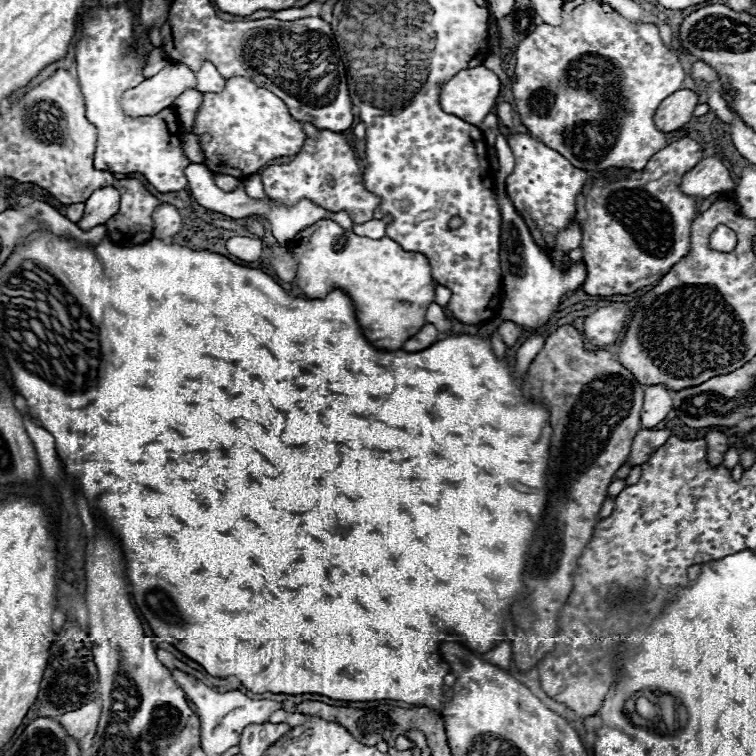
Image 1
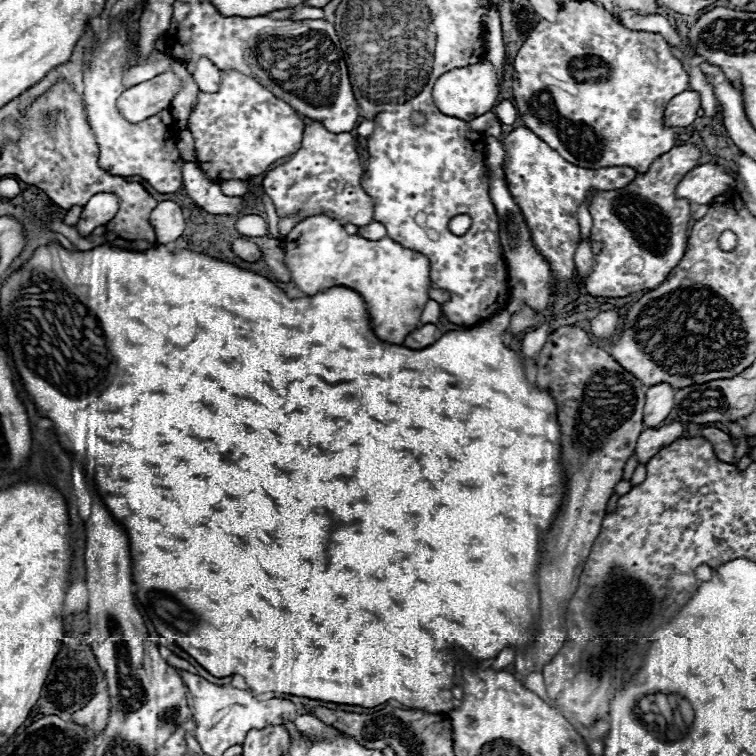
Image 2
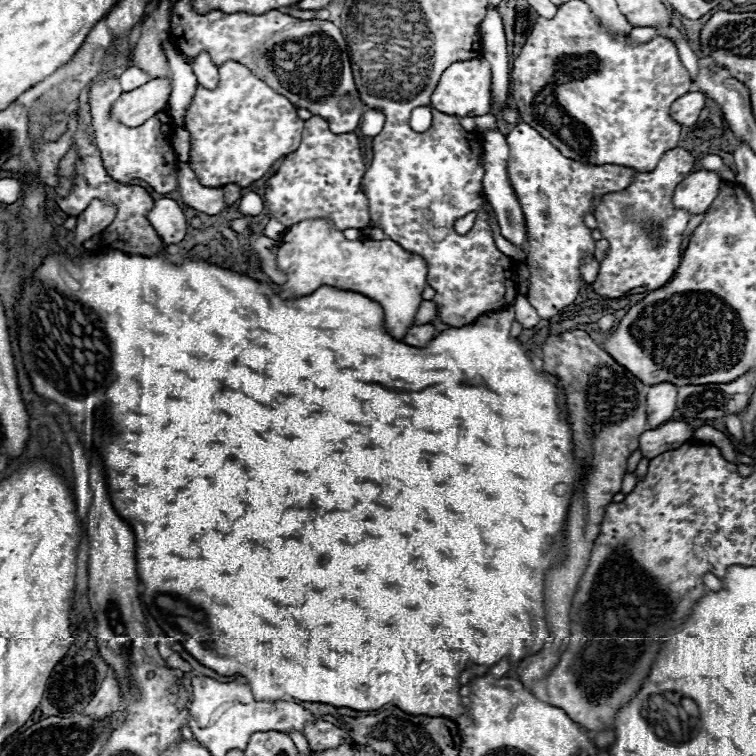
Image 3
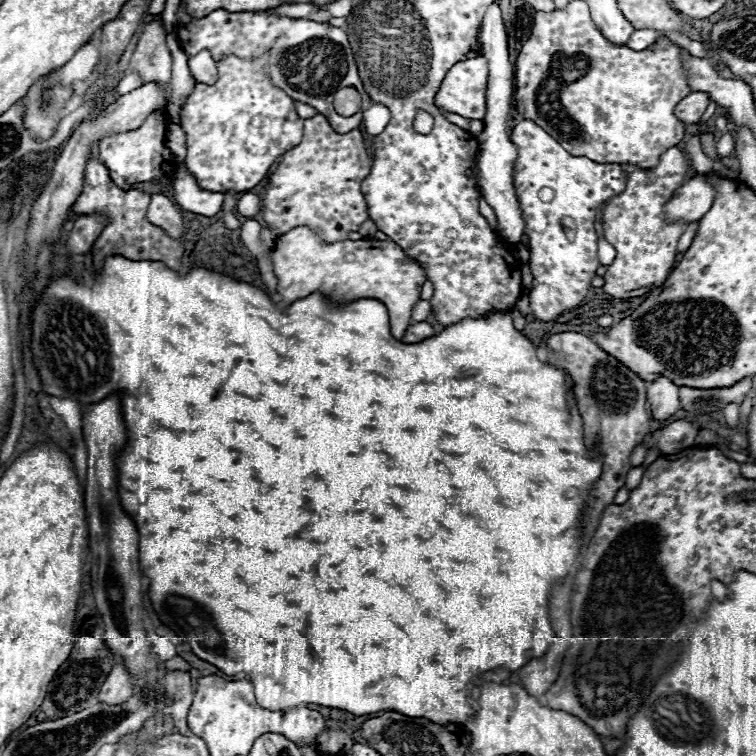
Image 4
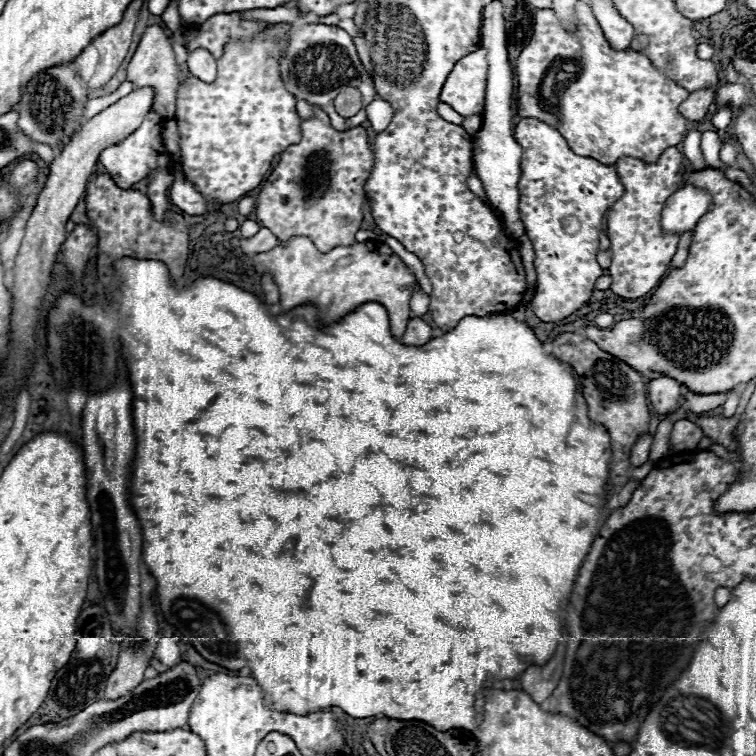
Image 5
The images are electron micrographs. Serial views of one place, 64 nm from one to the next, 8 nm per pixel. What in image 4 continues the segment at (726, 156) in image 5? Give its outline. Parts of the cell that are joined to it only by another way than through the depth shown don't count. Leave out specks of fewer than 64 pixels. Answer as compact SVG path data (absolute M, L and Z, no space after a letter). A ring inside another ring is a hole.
M724 132L722 138L716 142L716 150L718 150L718 154L722 154L722 156L728 156L728 154L734 152L734 140L732 140L732 136L730 136L728 132Z

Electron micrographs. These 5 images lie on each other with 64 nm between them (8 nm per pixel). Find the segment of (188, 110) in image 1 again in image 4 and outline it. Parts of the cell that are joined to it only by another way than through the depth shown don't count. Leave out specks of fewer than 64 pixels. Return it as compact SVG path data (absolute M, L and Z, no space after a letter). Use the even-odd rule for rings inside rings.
M168 34L166 44L168 44L170 54L172 54L172 80L170 80L172 96L170 96L170 102L166 106L166 112L168 112L170 120L174 124L178 124L180 122L180 108L184 106L184 100L192 94L192 88L194 88L196 80L190 74L188 54L180 48L178 38L174 34Z

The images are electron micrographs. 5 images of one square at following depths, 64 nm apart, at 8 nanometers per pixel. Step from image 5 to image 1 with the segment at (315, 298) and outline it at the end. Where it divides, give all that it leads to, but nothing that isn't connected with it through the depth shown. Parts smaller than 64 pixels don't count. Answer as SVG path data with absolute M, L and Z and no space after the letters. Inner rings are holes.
M318 220L316 224L300 230L290 244L292 244L292 256L298 260L296 280L302 292L310 298L324 298L332 290L342 290L350 298L356 298L356 300L360 298L356 318L364 336L374 348L400 350L404 340L414 336L426 323L425 313L428 306L434 302L436 286L430 276L430 264L422 254L406 252L402 250L400 244L396 244L390 238L370 240L364 236L356 236L352 230L340 228L334 220Z

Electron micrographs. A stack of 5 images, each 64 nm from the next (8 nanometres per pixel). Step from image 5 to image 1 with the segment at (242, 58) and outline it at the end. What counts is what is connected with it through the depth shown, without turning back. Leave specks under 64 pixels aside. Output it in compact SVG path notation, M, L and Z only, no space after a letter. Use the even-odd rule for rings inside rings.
M230 78L222 92L204 94L204 102L196 114L194 134L200 138L210 172L236 178L258 172L272 158L300 152L306 140L302 124L290 116L286 104L248 78Z

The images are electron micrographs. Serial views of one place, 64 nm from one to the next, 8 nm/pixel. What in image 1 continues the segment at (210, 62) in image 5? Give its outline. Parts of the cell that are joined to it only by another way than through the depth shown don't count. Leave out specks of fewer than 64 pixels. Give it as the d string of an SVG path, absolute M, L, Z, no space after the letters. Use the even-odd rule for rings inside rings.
M204 62L202 68L196 72L196 80L198 80L198 86L196 90L202 92L202 94L208 94L208 92L220 92L224 88L224 78L220 76L220 72L216 70L214 64L210 62Z

